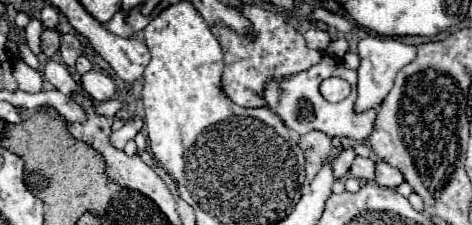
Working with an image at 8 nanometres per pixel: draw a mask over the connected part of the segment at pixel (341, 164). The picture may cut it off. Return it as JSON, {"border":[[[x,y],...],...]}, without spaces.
{"border":[[[346,147],[346,149],[334,159],[334,177],[336,177],[336,179],[344,179],[344,177],[348,175],[354,157],[356,157],[354,149],[352,149],[352,147]]]}

